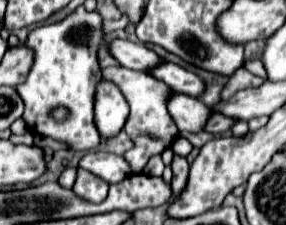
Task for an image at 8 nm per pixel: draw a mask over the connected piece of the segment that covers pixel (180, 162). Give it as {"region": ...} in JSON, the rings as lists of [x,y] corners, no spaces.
{"region":[[[174,154],[174,160],[172,160],[172,172],[174,172],[174,178],[172,178],[172,190],[174,190],[174,194],[182,192],[182,186],[186,186],[188,170],[190,170],[190,164],[186,162],[186,158]]]}

